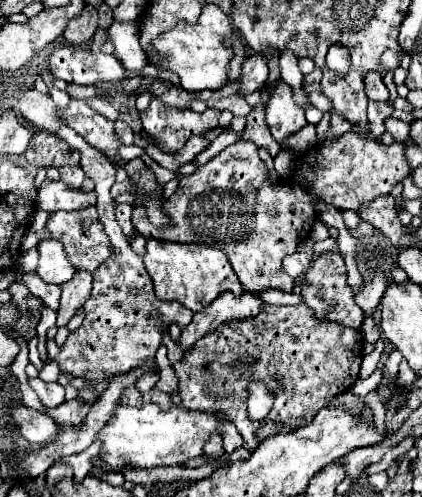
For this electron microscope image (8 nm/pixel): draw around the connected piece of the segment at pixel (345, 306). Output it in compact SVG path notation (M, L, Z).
M328 252L320 255L313 266L301 278L301 298L307 304L315 318L339 322L349 328L361 328L363 310L353 302L353 290L347 284L347 270L343 257L339 253Z

